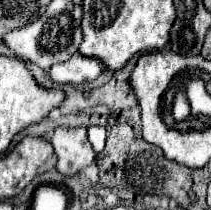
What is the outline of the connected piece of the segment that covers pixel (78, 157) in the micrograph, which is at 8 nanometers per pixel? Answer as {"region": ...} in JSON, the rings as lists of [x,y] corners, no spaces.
{"region":[[[56,127],[50,143],[56,149],[56,169],[62,175],[76,175],[96,159],[86,135],[86,127]]]}

